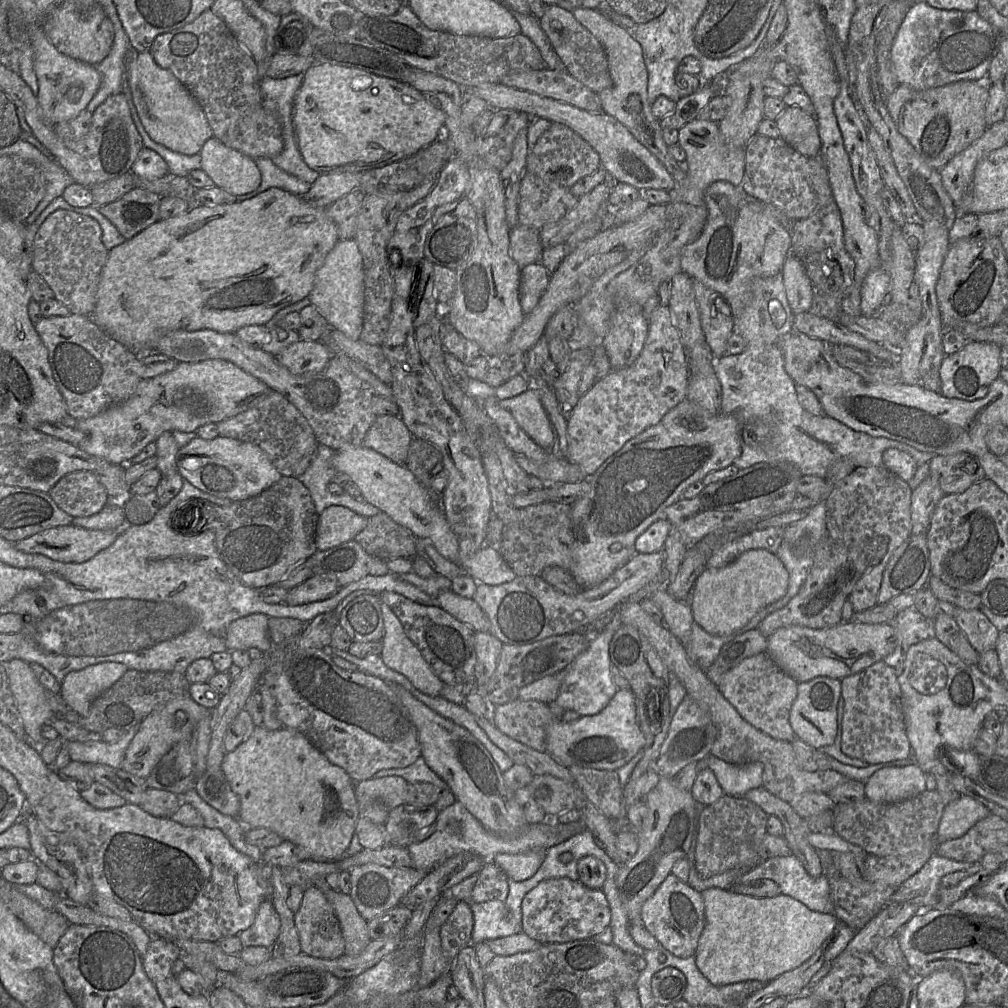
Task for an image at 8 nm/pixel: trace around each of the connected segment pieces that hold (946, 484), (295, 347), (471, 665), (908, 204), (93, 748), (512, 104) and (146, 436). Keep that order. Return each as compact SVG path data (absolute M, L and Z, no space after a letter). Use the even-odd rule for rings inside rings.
M966 452L937 455L929 463L929 473L936 477L945 495L962 493L973 484L986 479L979 460Z
M300 339L283 349L275 359L292 374L318 373L328 365L332 353L321 341Z
M385 591L380 593L380 597L400 620L408 638L444 684L458 685L474 681L477 666L474 630L439 606L423 605L395 592Z
M867 123L867 137L875 159L880 169L880 173L886 188L892 193L899 202L901 212L905 222L914 222L919 220L919 215L908 193L908 190L899 176L894 160L886 149L886 146L880 134Z
M139 724L125 732L125 735L115 743L107 743L103 740L69 742L67 746L69 756L72 761L121 768L126 750L138 732L138 729Z
M501 83L481 84L475 87L468 87L468 89L484 99L492 110L510 109L524 112L531 117L544 118L552 123L560 123L571 128L598 153L601 166L614 182L629 184L639 191L644 189L672 191L676 186L673 177L665 166L635 139L624 124L605 112L589 112L565 102L542 97L525 90L505 86Z
M208 359L193 363L180 362L171 371L156 377L141 379L134 393L122 403L108 407L96 416L77 420L76 429L84 435L78 447L111 464L126 465L147 444L155 442L163 432L175 430L195 432L204 424L219 423L246 410L267 390L269 388L264 382L227 360Z

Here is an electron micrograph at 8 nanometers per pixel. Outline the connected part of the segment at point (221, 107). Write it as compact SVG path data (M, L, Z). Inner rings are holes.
M211 10L181 28L158 35L149 53L157 65L169 70L194 96L206 115L213 137L223 144L246 112L262 104L257 63Z

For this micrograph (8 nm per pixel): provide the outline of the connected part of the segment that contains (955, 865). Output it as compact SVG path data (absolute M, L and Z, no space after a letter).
M936 852L925 865L905 880L891 896L889 903L914 902L921 907L933 905L932 896L940 892L943 876L956 871L975 875L982 868L978 862L962 862L941 857Z

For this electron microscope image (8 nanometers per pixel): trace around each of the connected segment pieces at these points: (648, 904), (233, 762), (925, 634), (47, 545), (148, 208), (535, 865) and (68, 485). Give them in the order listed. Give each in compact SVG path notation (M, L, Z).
M670 874L644 902L641 919L646 929L673 955L680 958L694 955L705 926L702 893Z
M255 727L251 736L234 751L226 753L221 770L223 771L232 791L239 797L239 821L247 828L267 828L277 833L283 840L292 842L300 851L300 860L336 861L345 856L355 834L356 823L360 817L359 806L355 796L354 781L341 767L331 763L303 734L282 727L278 730L268 730Z
M913 606L913 607L909 607L905 610L899 611L892 622L881 623L881 624L891 624L894 627L894 630L896 633L896 638L897 638L897 644L896 644L894 651L884 658L884 662L887 665L893 667L894 669L900 668L904 663L907 651L910 646L912 646L913 644L916 644L918 642L921 642L923 640L931 639L931 638L935 637L934 622L935 622L935 619L925 617L919 611L917 611L917 609Z
M127 522L113 529L86 529L74 525L57 526L46 529L14 543L17 550L29 554L41 554L64 563L82 563L109 547L129 526Z
M134 187L118 200L98 206L126 239L130 239L159 220L160 195Z
M533 850L520 854L497 854L494 864L515 881L524 881L532 877L544 860L544 850Z
M74 471L66 474L48 494L61 510L72 517L97 514L108 502L105 487L91 471Z

